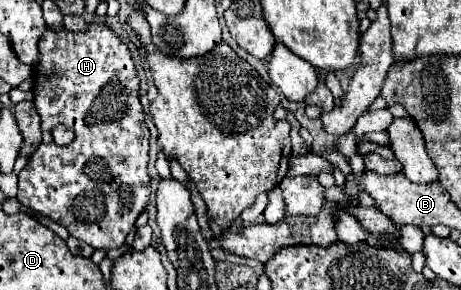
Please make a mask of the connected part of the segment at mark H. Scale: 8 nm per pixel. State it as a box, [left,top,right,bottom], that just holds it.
[18,24,150,250]

